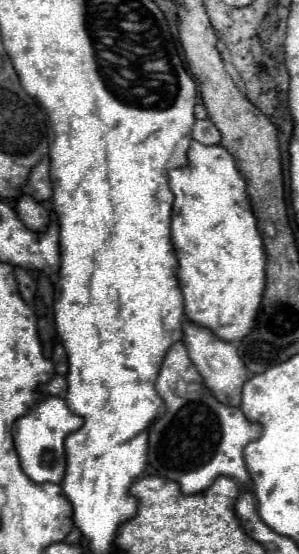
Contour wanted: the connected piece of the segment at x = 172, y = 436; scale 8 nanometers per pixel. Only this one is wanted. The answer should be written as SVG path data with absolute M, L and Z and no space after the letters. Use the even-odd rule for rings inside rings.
M178 341L170 347L154 387L166 403L166 413L150 427L150 465L156 473L176 481L184 495L206 491L220 475L232 477L240 485L248 485L250 477L244 463L244 447L252 439L258 439L260 425L248 423L238 407L222 405L208 391L204 393L204 381L190 361L184 343ZM178 379L188 383L188 393L184 397L176 395Z

